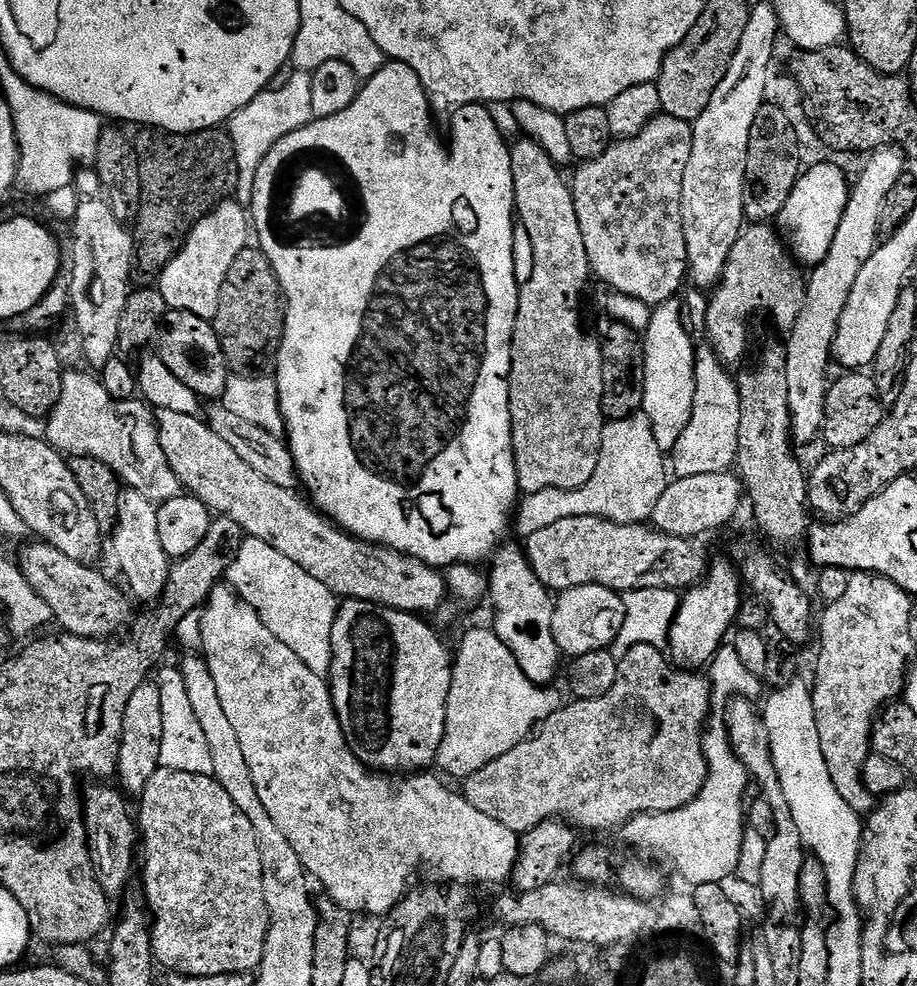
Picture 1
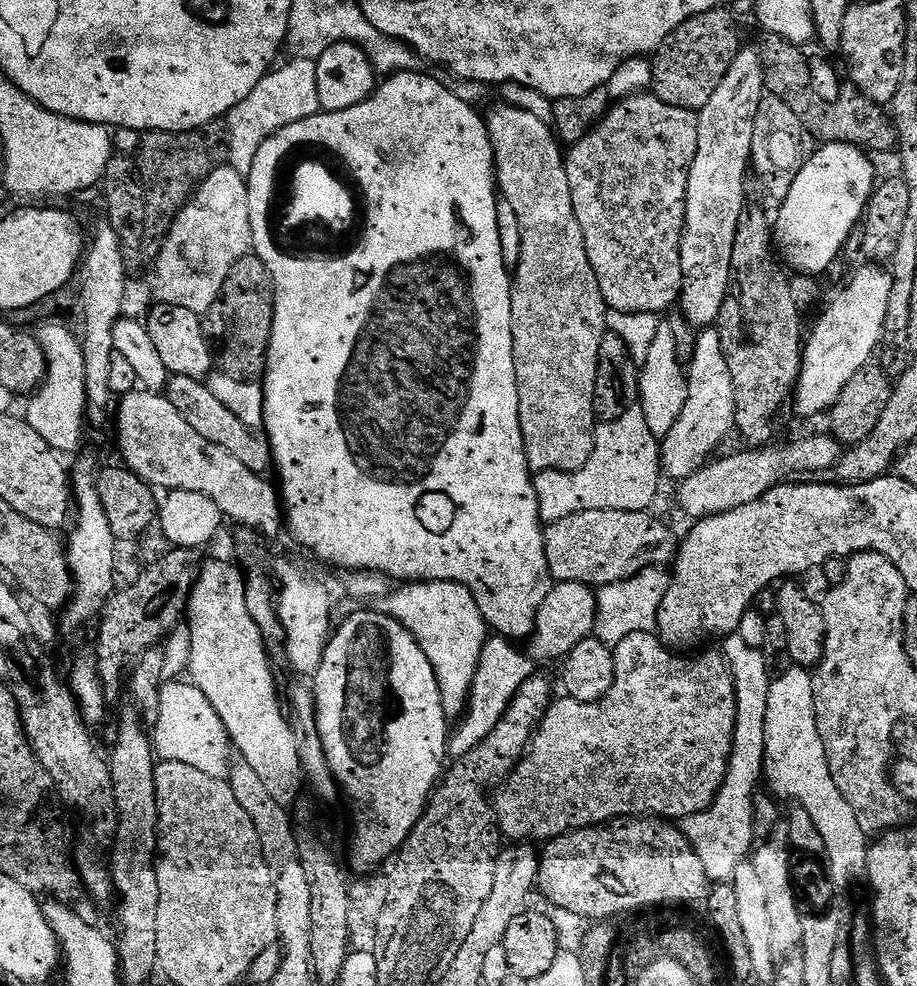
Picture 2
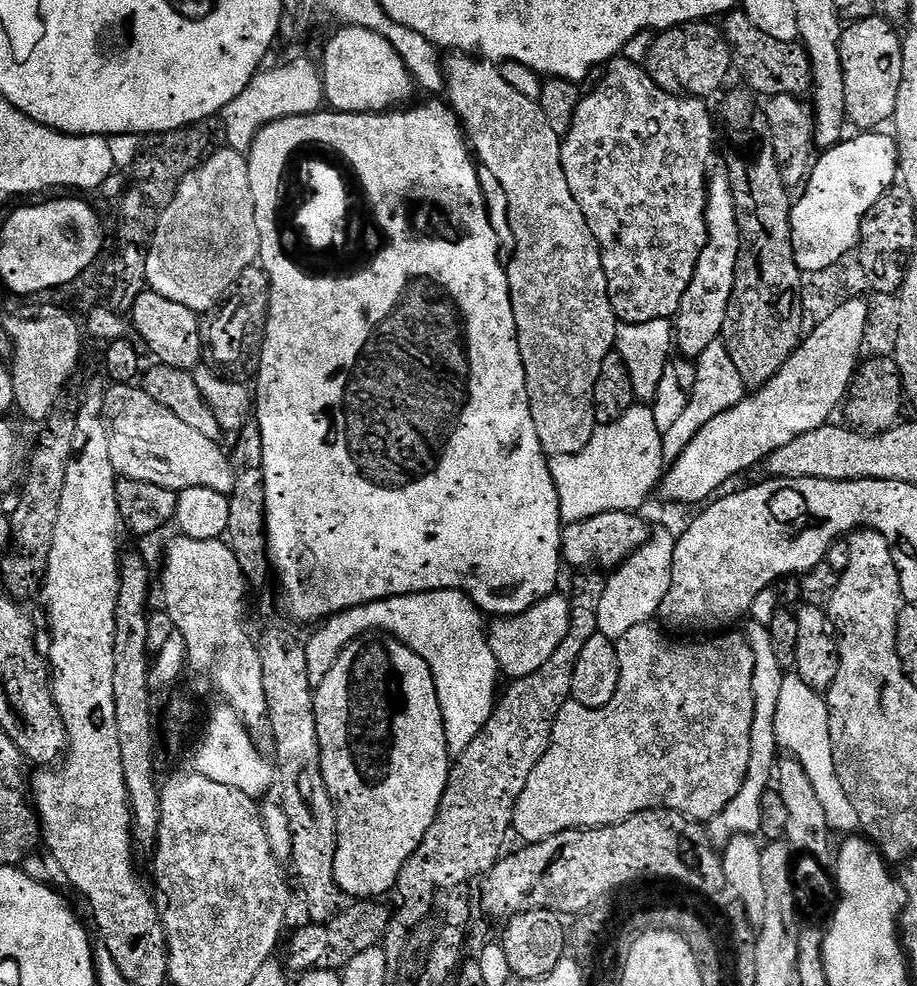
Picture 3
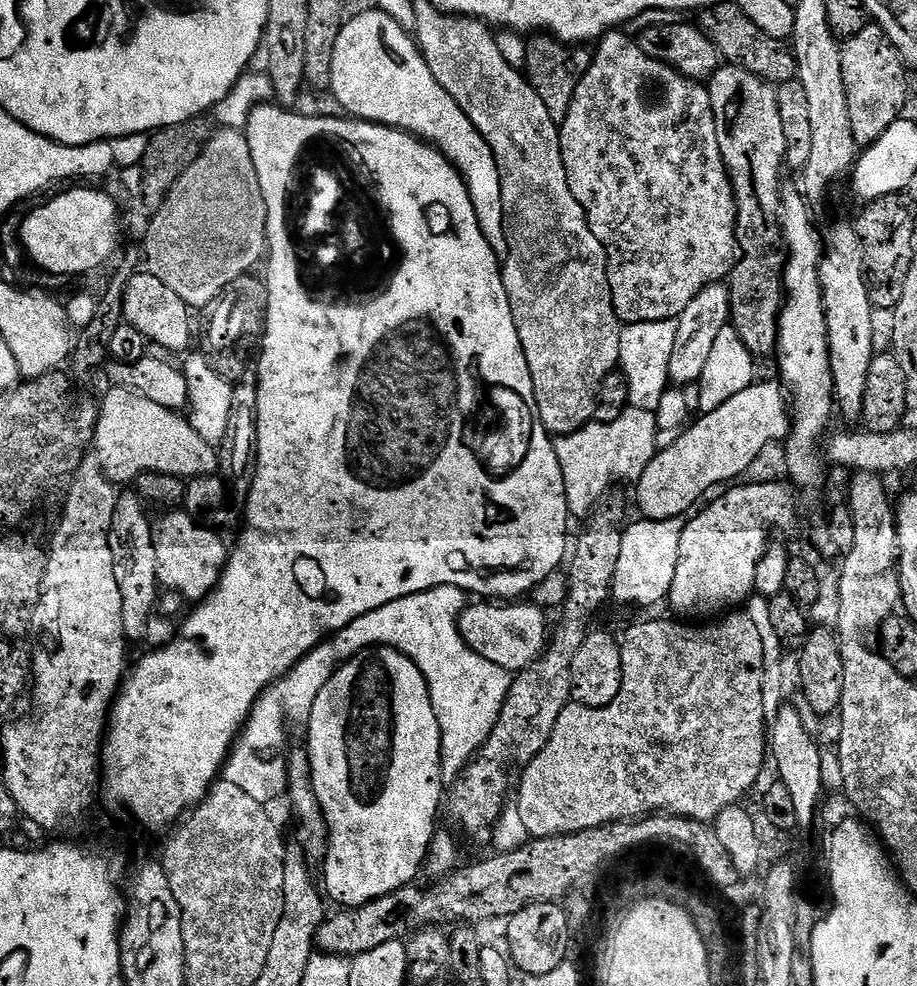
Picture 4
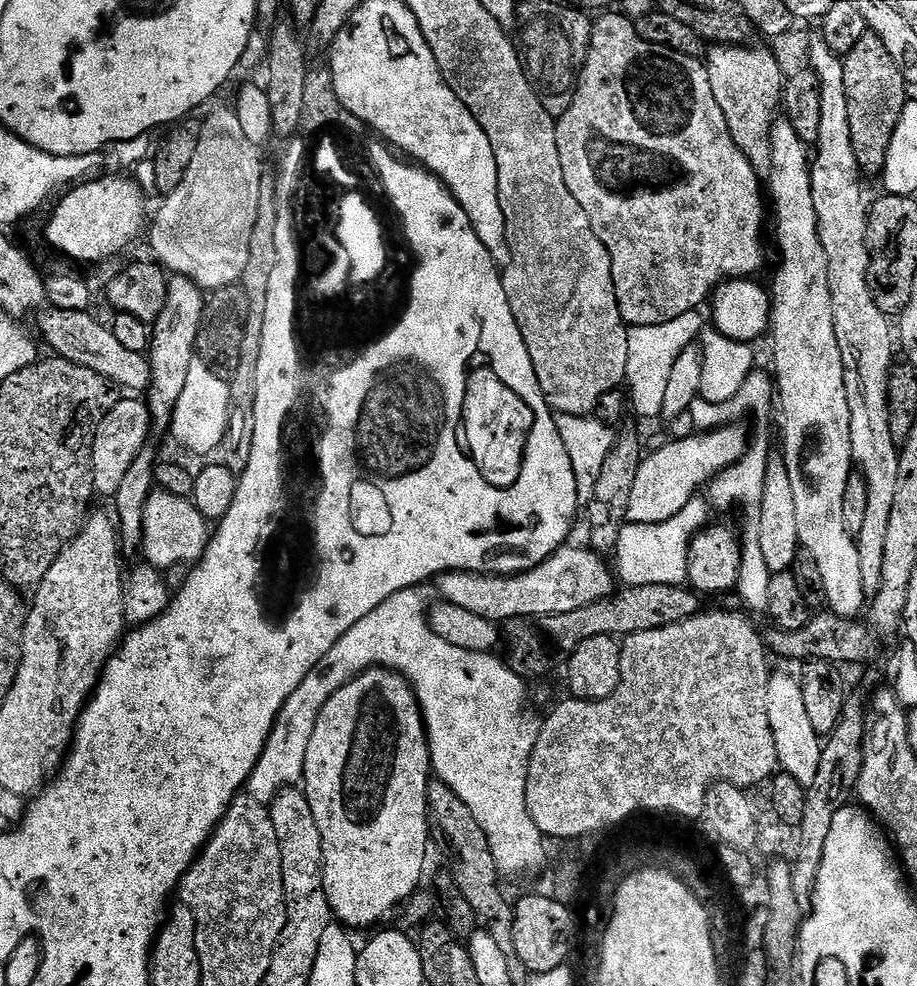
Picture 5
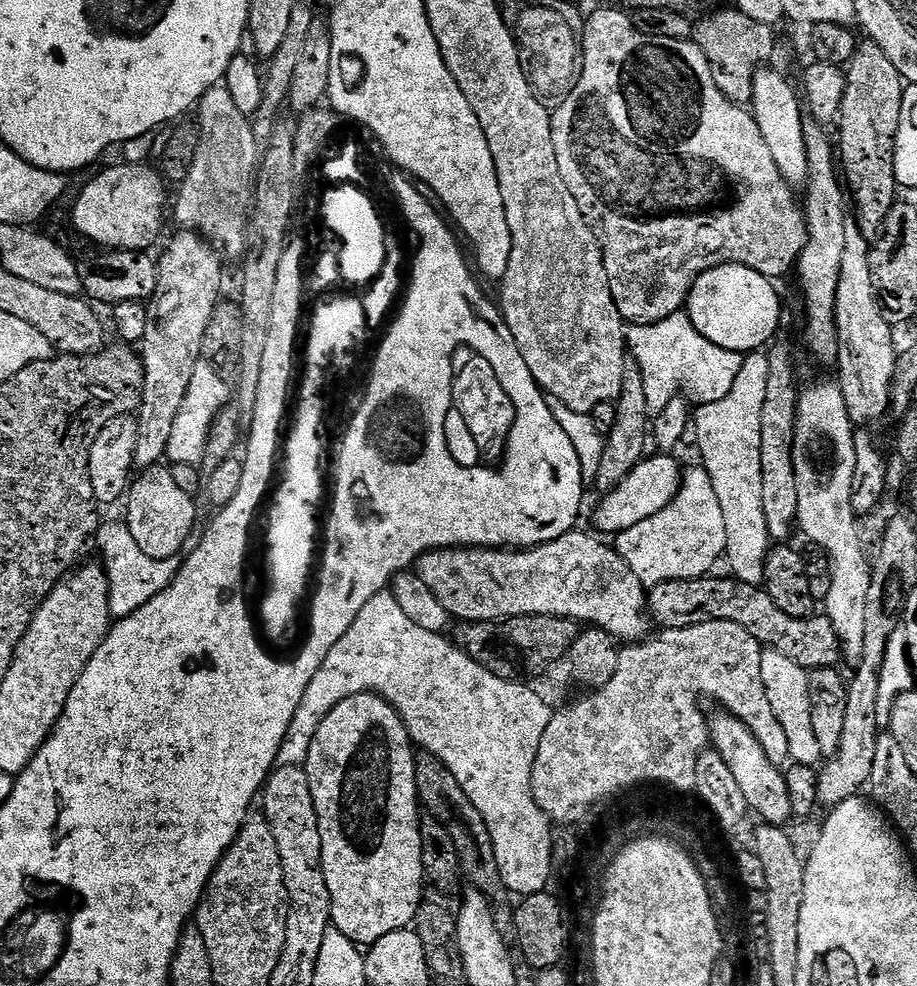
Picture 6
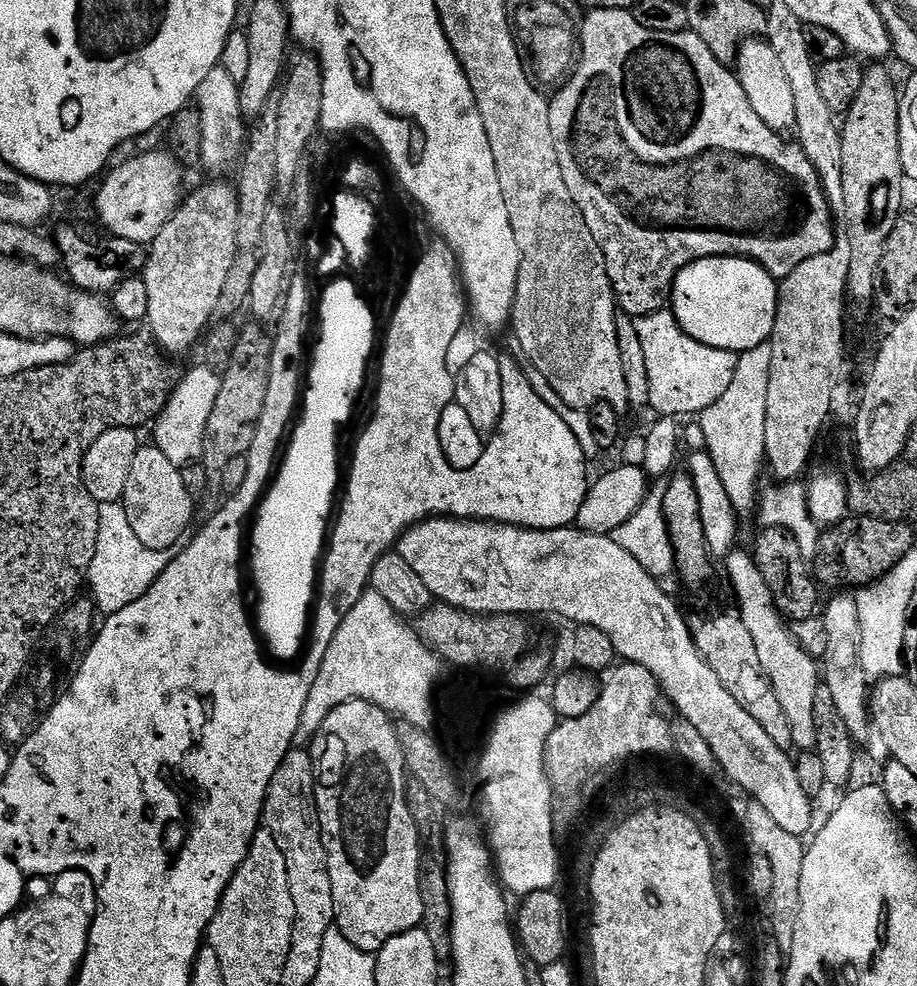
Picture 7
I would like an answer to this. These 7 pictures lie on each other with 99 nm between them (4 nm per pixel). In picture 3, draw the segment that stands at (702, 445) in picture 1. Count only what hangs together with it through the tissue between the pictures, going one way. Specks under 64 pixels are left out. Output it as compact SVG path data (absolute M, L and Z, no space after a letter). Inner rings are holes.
M723 339L710 342L710 346L706 346L706 350L698 357L695 364L696 381L690 384L686 410L682 410L678 422L674 422L674 426L670 426L670 430L663 432L662 454L665 461L668 462L678 459L682 450L686 450L686 446L690 446L690 442L694 442L698 430L702 430L702 426L706 426L706 422L710 422L710 418L718 418L718 414L730 410L746 395L742 374L738 374L734 361L730 359L730 350L726 350Z

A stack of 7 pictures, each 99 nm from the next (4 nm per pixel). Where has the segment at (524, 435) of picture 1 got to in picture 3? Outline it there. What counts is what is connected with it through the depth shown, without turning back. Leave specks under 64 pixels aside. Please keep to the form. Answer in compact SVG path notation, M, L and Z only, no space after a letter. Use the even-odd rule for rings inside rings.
M448 54L443 57L442 71L444 74L444 87L446 89L446 100L453 112L456 113L456 118L460 122L460 127L464 129L465 137L470 145L471 151L474 153L475 159L479 161L483 168L490 170L490 174L494 174L494 178L498 178L502 190L506 194L506 202L508 203L508 225L512 231L512 247L510 255L512 261L509 259L506 264L506 271L508 273L508 285L510 286L510 302L514 310L514 322L516 323L516 337L518 338L518 350L522 354L522 366L526 370L526 390L528 391L528 401L530 402L530 414L534 418L534 430L538 430L538 442L542 442L542 450L544 455L551 458L553 456L561 456L562 454L578 454L586 446L586 442L590 442L590 438L595 434L598 427L596 423L596 411L594 410L594 382L598 382L598 373L602 370L602 362L616 347L616 330L618 321L614 310L610 306L610 294L608 293L608 283L606 282L606 274L602 266L602 258L600 257L600 247L594 238L594 234L590 230L590 226L586 222L586 214L582 214L582 206L578 206L578 202L574 202L574 194L570 194L570 185L566 183L566 174L562 170L562 154L558 147L557 141L553 139L550 133L550 122L546 122L546 114L542 114L539 103L537 101L526 98L526 94L518 94L518 90L514 90L514 86L508 85L502 78L499 67L495 63L485 62L483 59L477 58L472 54Z

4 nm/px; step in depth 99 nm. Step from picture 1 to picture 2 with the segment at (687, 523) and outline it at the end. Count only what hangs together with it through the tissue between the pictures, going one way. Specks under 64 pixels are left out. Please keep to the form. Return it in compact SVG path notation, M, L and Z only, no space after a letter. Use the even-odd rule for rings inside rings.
M825 434L825 436L808 436L805 440L792 440L789 444L773 442L767 446L756 446L751 450L744 451L748 452L736 452L733 456L722 457L723 455L721 455L705 464L694 474L690 474L690 478L679 481L680 508L686 515L692 516L693 521L705 520L708 516L717 516L726 510L738 510L738 506L746 506L750 502L762 498L762 494L766 494L777 484L799 477L796 476L799 472L824 472L827 468L828 471L835 469L836 461L842 455L842 445L835 436Z

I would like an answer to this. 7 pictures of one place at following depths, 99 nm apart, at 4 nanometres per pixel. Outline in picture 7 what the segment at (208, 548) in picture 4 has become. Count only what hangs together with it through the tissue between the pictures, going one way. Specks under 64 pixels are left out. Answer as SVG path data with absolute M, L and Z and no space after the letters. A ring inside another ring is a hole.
M141 446L134 454L134 466L130 466L130 482L126 482L122 503L130 518L130 526L134 526L134 534L138 534L142 546L150 546L150 550L166 552L175 549L185 539L184 531L191 526L192 516L194 520L194 497L182 482L180 469L181 465L170 462L163 450L155 446Z

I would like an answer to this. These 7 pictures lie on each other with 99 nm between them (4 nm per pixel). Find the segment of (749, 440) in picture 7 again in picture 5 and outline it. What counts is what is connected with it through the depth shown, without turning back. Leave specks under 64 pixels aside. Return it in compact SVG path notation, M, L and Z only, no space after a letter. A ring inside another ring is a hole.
M753 370L748 375L746 382L742 382L738 394L726 402L706 402L703 398L696 400L692 404L691 412L678 414L678 418L667 421L668 436L673 440L684 440L693 435L694 429L700 432L711 432L714 428L723 428L727 425L743 421L743 416L752 416L756 423L754 428L754 439L749 443L744 456L738 462L734 462L726 470L722 470L711 480L706 488L706 496L710 501L711 507L732 508L735 504L744 507L744 532L739 533L740 537L740 569L736 579L735 591L740 592L744 599L744 604L749 608L747 611L767 613L768 603L770 602L770 582L773 573L770 571L764 560L761 551L761 541L758 538L759 512L762 502L762 486L766 486L766 466L773 451L772 444L768 441L768 423L774 420L774 380L761 370Z

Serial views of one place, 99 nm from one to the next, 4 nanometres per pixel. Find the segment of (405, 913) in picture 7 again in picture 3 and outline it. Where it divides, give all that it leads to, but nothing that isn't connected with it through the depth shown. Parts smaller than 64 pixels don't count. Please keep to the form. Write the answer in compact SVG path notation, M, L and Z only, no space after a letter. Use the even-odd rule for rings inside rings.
M360 636L345 646L330 672L314 688L314 714L322 778L336 811L334 878L345 897L360 902L384 898L395 889L402 866L430 830L446 790L450 757L434 674L423 658L393 636Z

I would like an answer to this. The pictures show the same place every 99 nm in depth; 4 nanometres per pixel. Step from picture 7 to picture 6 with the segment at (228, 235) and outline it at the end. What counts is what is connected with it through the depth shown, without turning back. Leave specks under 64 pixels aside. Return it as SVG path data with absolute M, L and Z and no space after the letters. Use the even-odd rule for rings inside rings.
M180 230L177 233L169 242L164 257L158 260L158 286L150 301L151 320L146 338L142 341L144 403L140 405L138 413L138 442L134 446L134 465L140 470L157 467L168 455L174 418L178 418L178 410L186 399L186 389L190 386L190 377L194 375L194 366L202 360L200 351L202 338L206 338L206 326L210 326L210 318L222 300L220 287L224 284L224 268L220 265L221 253L198 232Z

